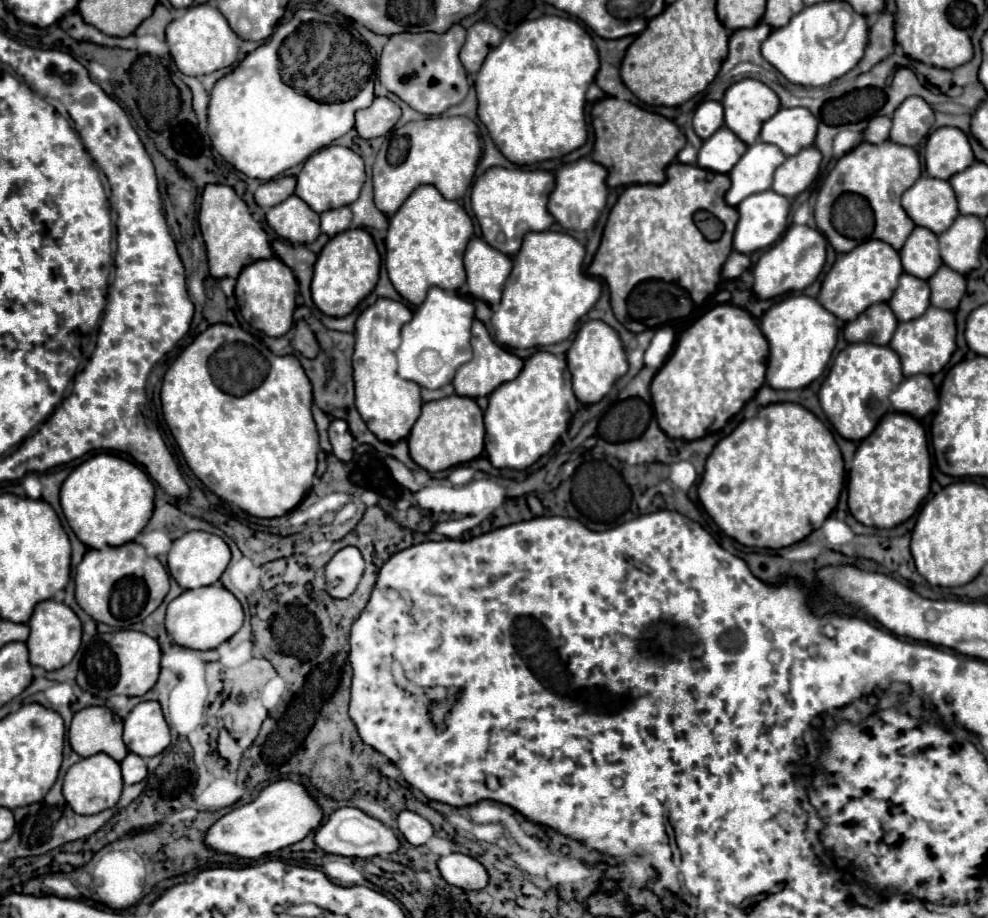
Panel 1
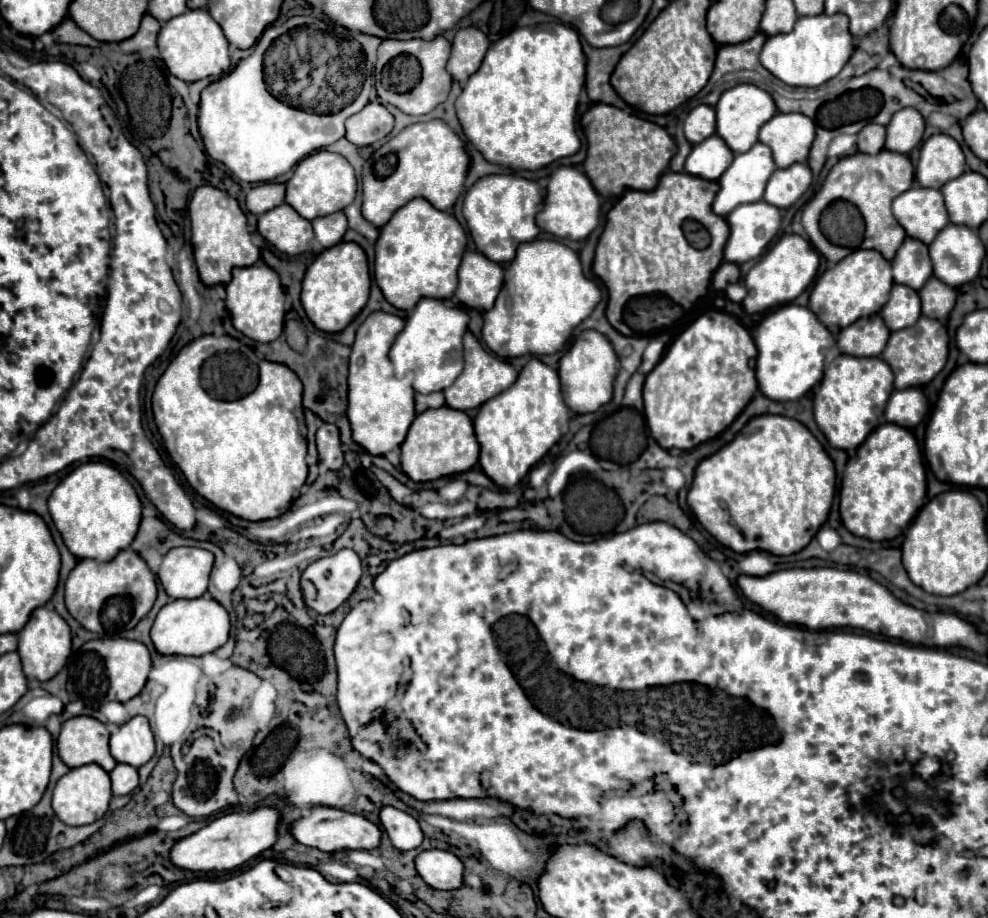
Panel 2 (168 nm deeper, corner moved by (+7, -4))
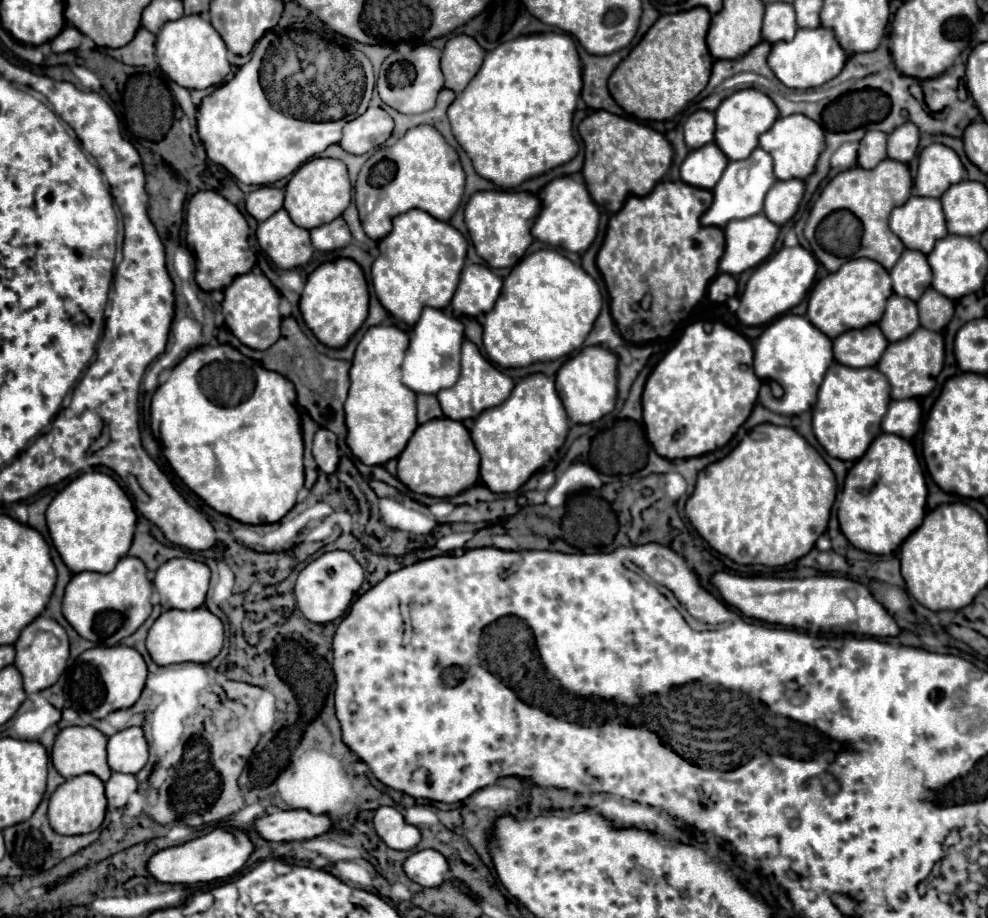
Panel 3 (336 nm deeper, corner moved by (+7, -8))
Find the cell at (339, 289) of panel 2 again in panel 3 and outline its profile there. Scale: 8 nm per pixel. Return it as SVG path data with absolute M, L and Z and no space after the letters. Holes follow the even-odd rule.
M338 258L320 264L306 280L300 296L300 312L306 326L322 344L342 348L368 316L368 284L358 262L352 258Z

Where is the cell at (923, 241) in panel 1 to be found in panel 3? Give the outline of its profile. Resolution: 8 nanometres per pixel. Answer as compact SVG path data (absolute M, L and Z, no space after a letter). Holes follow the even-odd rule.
M910 248L902 252L896 266L890 270L890 276L894 292L910 300L918 300L932 282L932 270L928 268L926 256Z

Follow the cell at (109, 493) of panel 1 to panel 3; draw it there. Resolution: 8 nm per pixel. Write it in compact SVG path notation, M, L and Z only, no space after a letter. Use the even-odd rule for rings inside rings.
M84 472L74 478L46 510L48 530L64 564L72 572L112 572L116 562L128 554L136 528L136 510L120 484L102 472Z

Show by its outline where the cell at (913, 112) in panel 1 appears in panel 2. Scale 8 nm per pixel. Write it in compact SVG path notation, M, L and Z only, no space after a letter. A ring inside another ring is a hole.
M904 108L892 116L886 134L886 150L910 154L914 146L922 140L924 134L924 118L914 108Z

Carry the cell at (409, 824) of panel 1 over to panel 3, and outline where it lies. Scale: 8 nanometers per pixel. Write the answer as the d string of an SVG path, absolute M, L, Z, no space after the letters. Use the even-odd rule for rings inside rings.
M380 806L376 810L374 828L392 850L414 850L420 842L420 830L408 824L404 816L390 806Z

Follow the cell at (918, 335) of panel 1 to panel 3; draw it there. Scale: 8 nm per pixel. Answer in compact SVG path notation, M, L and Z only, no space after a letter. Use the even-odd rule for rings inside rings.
M918 328L912 332L912 336L906 336L904 340L890 342L884 356L878 362L880 372L888 376L888 382L892 386L892 398L924 398L932 392L936 386L936 378L944 366L944 338L940 332L932 332L928 328Z

